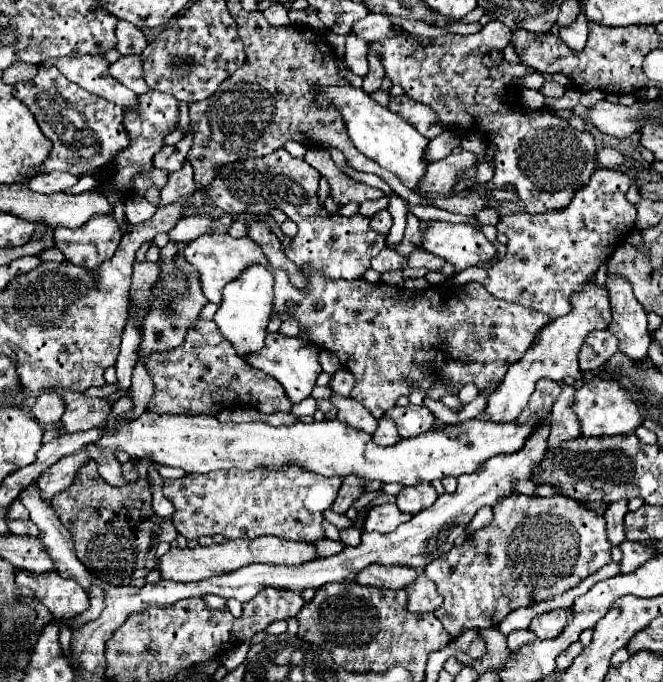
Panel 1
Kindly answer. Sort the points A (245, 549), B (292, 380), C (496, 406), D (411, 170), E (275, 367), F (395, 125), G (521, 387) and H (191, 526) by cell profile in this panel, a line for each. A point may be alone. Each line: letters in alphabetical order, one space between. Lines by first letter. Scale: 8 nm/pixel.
A
B E
C G
D F
H

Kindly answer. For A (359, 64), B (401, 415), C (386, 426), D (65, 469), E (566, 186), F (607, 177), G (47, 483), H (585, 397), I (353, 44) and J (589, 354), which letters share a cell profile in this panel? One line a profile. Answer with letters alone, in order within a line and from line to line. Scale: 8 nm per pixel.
A I
B
C
D G
E
F
H
J

